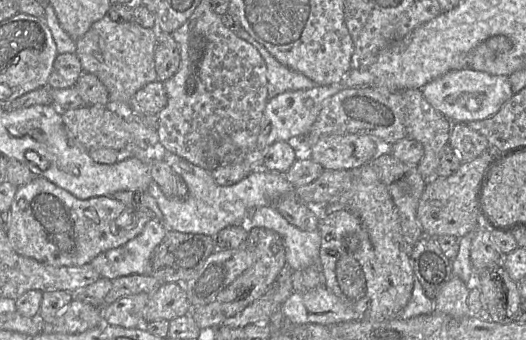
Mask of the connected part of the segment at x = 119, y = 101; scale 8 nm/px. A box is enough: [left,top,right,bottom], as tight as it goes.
[76,16,158,111]

